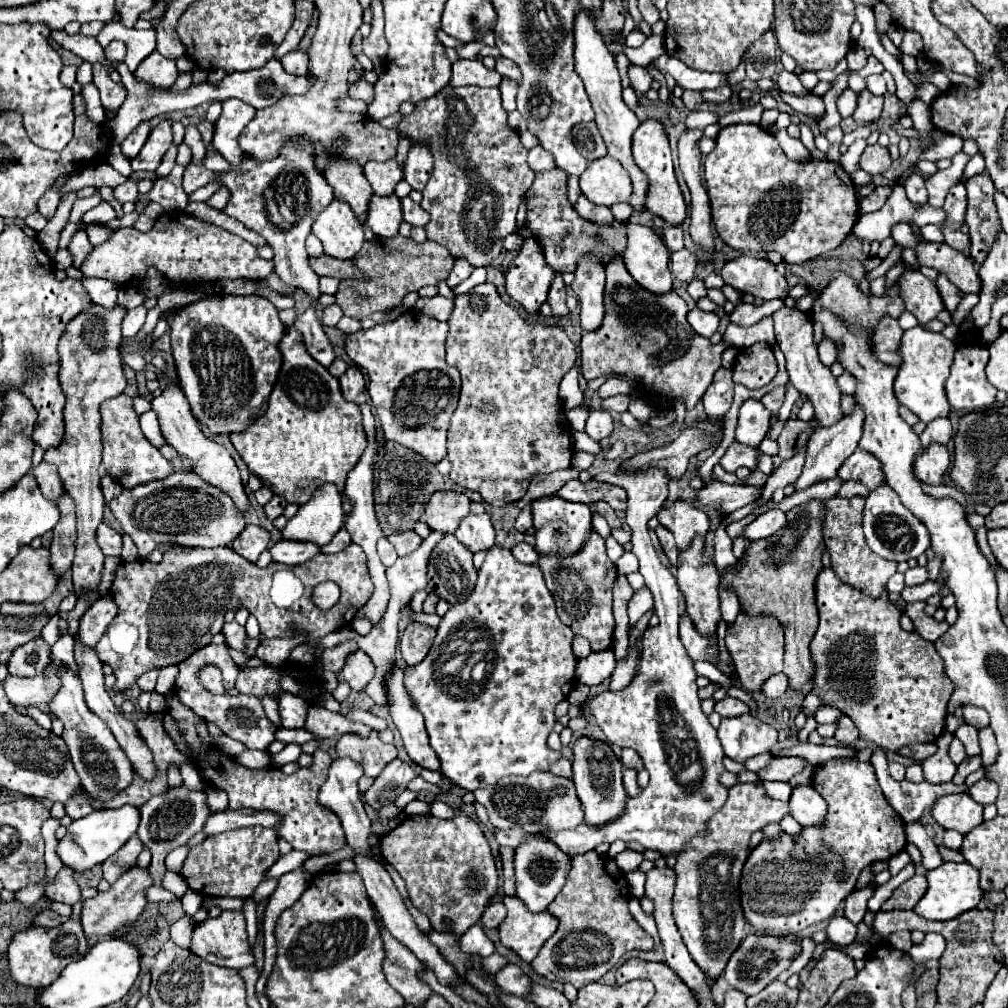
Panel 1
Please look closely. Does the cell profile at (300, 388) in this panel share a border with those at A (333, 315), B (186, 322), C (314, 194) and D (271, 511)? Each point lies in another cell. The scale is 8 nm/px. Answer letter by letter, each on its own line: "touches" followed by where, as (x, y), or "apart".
A: apart
B: touches (273, 384)
C: touches (307, 348)
D: touches (282, 496)

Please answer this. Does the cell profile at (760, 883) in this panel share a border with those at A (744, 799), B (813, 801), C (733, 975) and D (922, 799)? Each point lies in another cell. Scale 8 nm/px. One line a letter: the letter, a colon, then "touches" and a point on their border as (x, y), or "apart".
A: touches (739, 894)
B: touches (826, 807)
C: touches (771, 934)
D: touches (884, 795)

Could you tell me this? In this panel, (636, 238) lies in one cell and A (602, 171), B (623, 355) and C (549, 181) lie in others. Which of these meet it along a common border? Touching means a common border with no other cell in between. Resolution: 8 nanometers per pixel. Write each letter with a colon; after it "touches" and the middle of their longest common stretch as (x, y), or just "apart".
A: apart
B: touches (639, 283)
C: touches (625, 239)

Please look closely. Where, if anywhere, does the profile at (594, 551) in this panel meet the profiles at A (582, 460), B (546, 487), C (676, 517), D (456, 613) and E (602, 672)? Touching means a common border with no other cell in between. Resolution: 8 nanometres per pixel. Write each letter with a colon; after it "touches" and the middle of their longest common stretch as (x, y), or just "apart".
A: apart
B: apart
C: apart
D: touches (554, 600)
E: touches (602, 649)

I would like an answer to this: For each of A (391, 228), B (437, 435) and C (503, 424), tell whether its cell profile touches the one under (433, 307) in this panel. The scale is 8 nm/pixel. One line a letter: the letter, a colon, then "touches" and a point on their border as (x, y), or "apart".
A: apart
B: touches (429, 315)
C: touches (451, 310)

